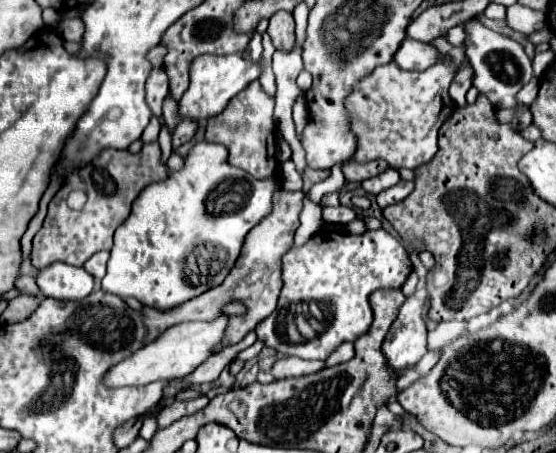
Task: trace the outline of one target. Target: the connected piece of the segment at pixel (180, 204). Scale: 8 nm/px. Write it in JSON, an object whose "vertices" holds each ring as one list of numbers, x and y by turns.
{"vertices":[[199,141,191,147,179,171,169,171,167,179,151,183,143,193,139,193,133,201,131,215,115,231,107,275,103,277,103,291,115,293,121,299,135,297,143,305,165,311,217,287,229,275,241,253,245,235,271,211,273,191,281,183,277,177,255,179,247,171,229,165,227,157,229,151,225,145]]}

